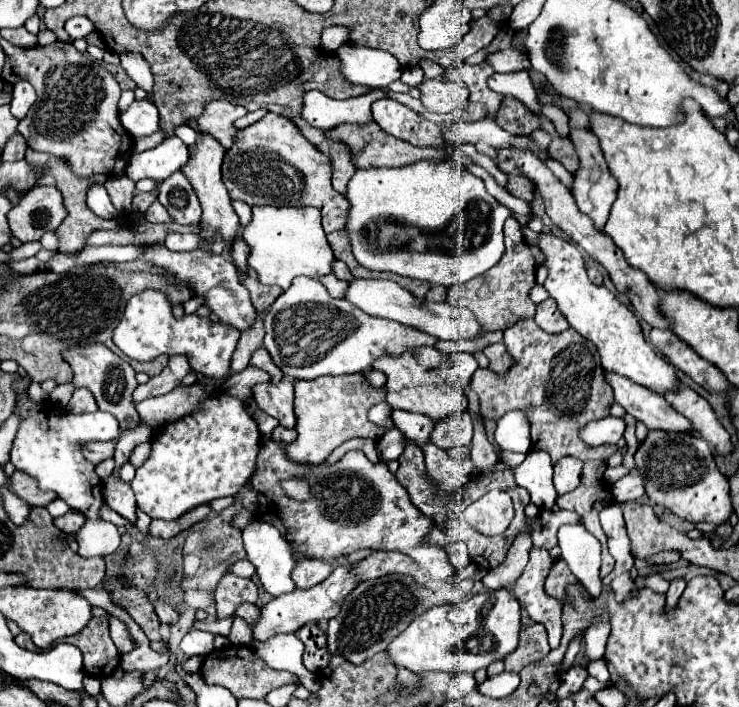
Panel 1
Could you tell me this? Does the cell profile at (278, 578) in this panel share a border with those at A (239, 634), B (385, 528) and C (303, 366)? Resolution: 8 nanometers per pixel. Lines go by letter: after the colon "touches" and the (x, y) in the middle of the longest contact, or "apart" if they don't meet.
A: apart
B: touches (279, 531)
C: apart

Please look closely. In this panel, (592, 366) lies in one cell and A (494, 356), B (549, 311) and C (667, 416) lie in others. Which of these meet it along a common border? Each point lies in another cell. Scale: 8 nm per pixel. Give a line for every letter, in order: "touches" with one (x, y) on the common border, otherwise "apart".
A: touches (507, 355)
B: touches (546, 330)
C: touches (608, 385)

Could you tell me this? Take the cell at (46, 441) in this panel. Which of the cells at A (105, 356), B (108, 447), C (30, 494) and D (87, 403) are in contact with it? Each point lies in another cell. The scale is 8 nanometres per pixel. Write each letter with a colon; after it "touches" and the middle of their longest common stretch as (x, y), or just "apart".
A: touches (112, 416)
B: touches (91, 442)
C: touches (35, 483)
D: touches (80, 413)

